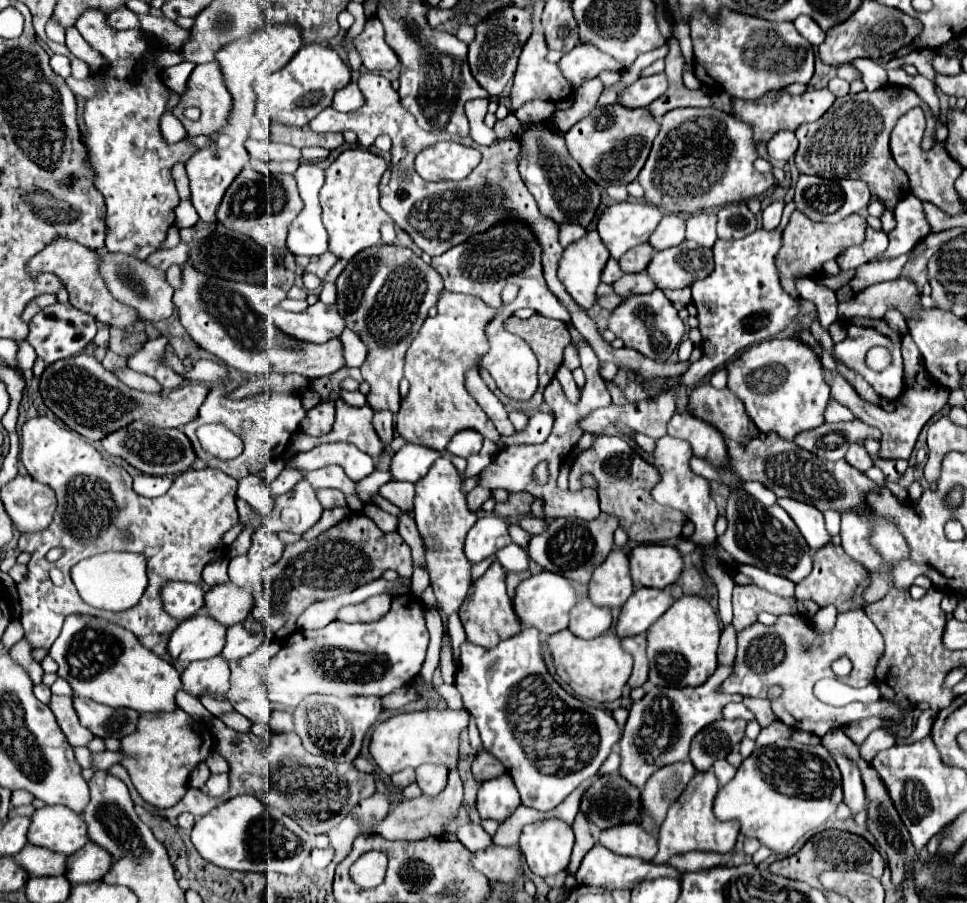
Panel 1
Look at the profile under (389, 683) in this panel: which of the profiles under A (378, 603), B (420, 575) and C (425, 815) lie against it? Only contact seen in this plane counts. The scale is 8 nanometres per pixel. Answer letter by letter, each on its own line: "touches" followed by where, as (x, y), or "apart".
A: touches (380, 616)
B: touches (416, 597)
C: apart

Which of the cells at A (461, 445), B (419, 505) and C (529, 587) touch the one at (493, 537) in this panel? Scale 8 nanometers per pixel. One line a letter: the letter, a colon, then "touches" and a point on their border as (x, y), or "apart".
A: apart
B: touches (465, 539)
C: apart

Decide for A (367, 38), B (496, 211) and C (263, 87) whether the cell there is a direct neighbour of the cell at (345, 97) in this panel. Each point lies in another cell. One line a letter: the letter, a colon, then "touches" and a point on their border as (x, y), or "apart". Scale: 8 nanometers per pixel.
A: apart
B: touches (358, 108)
C: touches (337, 91)

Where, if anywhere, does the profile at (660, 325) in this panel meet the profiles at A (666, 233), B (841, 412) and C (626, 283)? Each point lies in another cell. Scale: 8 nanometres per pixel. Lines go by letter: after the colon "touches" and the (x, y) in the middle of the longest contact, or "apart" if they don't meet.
A: apart
B: apart
C: touches (642, 293)

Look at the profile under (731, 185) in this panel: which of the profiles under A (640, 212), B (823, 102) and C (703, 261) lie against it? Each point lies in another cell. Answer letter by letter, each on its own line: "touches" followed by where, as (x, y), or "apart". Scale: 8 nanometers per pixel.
A: touches (654, 204)
B: touches (746, 123)
C: apart

